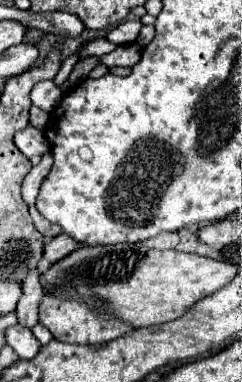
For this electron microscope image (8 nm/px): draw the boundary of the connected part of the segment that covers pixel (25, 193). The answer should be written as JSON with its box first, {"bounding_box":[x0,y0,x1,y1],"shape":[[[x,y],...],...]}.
{"bounding_box":[22,156,52,206],"shape":[[[44,156],[42,162],[38,166],[34,166],[26,178],[24,178],[24,184],[22,184],[22,200],[32,206],[36,202],[36,196],[38,196],[38,188],[40,188],[40,180],[48,174],[48,168],[52,166],[52,156]]]}

